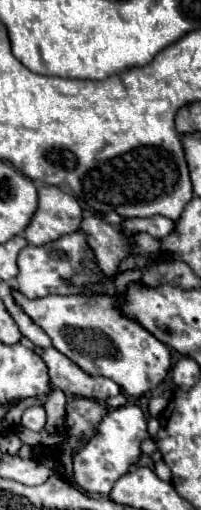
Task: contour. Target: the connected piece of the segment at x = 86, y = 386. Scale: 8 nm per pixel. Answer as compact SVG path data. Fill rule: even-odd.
M56 348L44 350L42 360L48 366L52 390L62 390L66 396L82 396L96 400L106 400L110 396L120 394L120 386L114 380L104 376L90 376Z

